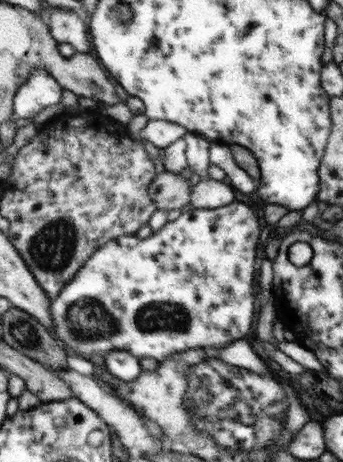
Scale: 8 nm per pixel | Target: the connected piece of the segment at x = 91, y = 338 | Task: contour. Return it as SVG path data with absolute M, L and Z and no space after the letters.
M237 200L219 208L195 208L186 214L181 214L173 222L167 221L159 232L154 232L145 239L141 239L137 235L129 235L109 241L109 246L103 245L101 250L97 249L97 254L93 253L93 258L89 257L89 262L85 261L85 270L81 270L81 274L77 272L77 278L73 277L73 282L69 281L69 286L64 286L65 294L61 294L61 298L55 297L51 300L52 319L56 324L52 334L59 340L59 343L65 344L64 348L77 352L87 360L95 354L107 356L108 350L119 349L130 352L139 360L154 358L158 363L163 363L169 356L173 356L173 354L176 356L177 352L188 348L204 348L205 350L223 348L230 342L242 339L251 330L251 324L253 324L253 316L255 316L253 276L255 276L257 242L259 242L257 214L253 212L253 208L249 208Z

